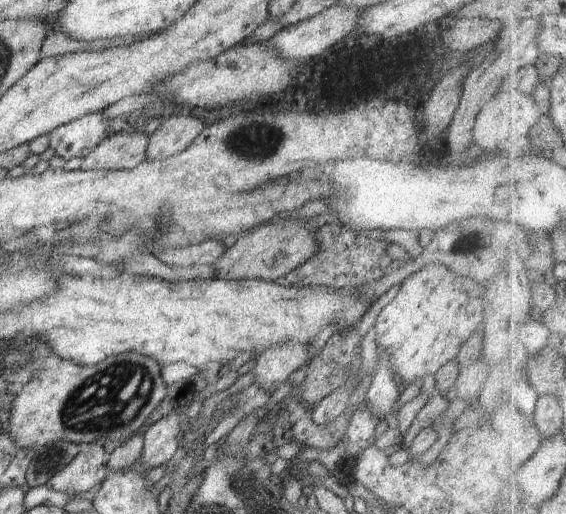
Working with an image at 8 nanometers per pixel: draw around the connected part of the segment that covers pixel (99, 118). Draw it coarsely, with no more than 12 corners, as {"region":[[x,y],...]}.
{"region":[[91,113],[55,128],[49,147],[85,158],[109,136],[111,119]]}

